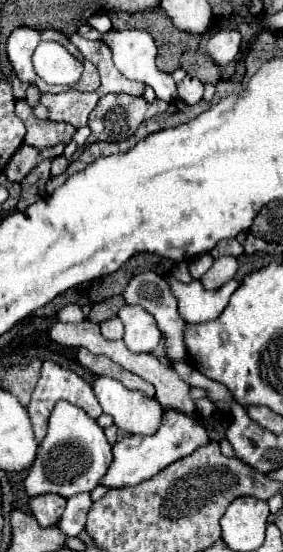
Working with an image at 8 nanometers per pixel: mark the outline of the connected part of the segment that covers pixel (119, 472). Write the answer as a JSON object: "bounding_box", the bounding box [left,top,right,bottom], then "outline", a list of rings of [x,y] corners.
{"bounding_box":[100,410,208,488],"outline":[[[166,410],[166,418],[162,420],[162,426],[158,428],[158,434],[152,436],[124,436],[120,442],[112,446],[114,460],[106,472],[106,476],[100,480],[102,486],[106,488],[126,488],[126,486],[136,486],[160,470],[164,470],[168,464],[186,458],[190,452],[206,444],[208,432],[202,424],[198,424],[192,416],[176,412],[176,410]]]}

